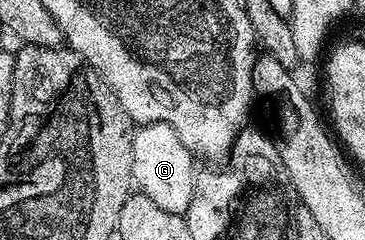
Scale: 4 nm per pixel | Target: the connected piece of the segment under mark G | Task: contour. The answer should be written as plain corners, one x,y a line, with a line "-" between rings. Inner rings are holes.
168,123
144,124
136,129
133,140
132,181
141,192
161,207
161,210
186,215
197,175
193,162
194,155

